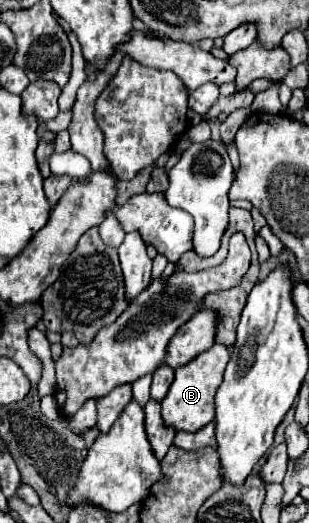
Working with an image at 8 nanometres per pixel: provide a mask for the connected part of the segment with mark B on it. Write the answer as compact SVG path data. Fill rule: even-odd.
M213 344L213 348L209 348L207 352L199 354L189 364L177 368L175 370L175 380L173 380L173 384L171 384L165 400L161 402L163 424L171 426L175 432L179 432L179 430L197 432L203 426L207 426L209 422L213 422L213 418L215 418L213 396L215 396L217 388L221 386L227 362L229 362L229 350L227 350L227 346Z

